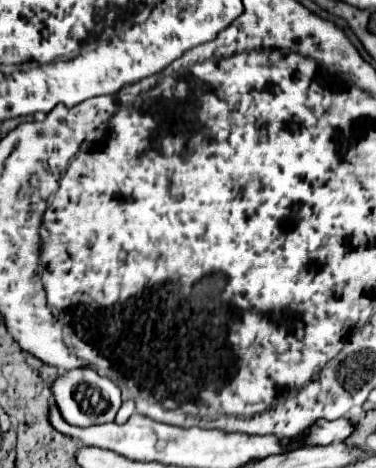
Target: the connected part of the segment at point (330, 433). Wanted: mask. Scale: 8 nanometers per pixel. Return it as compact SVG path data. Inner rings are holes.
M317 420L307 428L303 436L303 446L327 446L333 442L343 442L353 432L353 424L349 420L333 420L323 422Z

